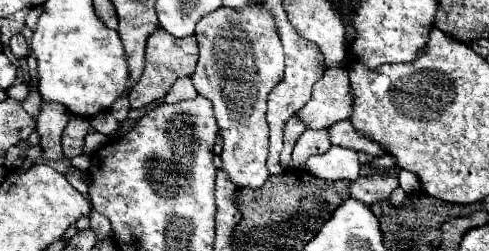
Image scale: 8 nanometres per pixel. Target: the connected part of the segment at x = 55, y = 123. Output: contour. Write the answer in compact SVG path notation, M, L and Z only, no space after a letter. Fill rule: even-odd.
M42 104L42 110L36 118L36 132L40 134L40 148L42 148L42 160L62 160L62 148L60 148L60 136L70 120L70 114L64 106L56 104Z

